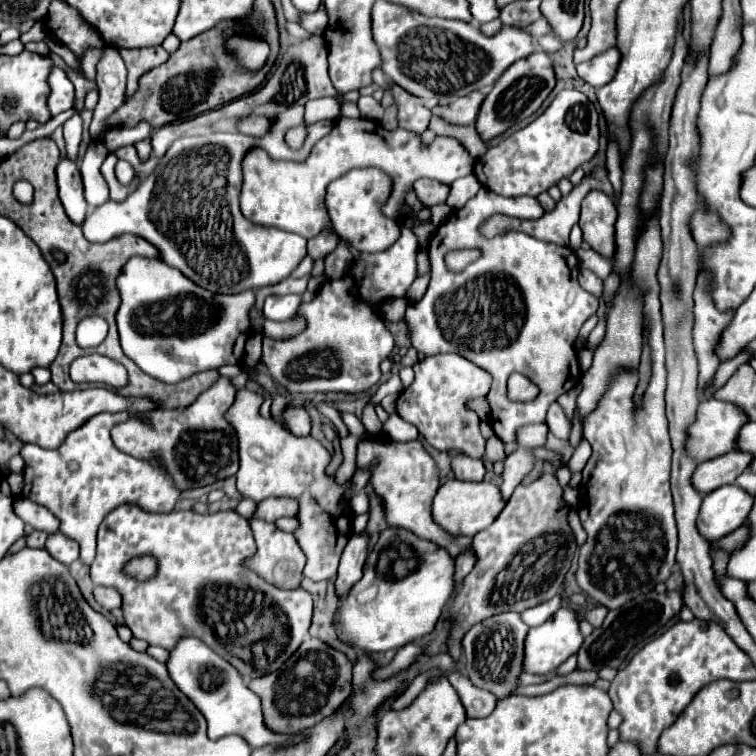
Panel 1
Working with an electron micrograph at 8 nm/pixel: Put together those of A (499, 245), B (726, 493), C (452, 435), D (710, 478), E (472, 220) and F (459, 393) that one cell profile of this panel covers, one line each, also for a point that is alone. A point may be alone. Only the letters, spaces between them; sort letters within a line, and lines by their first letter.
A E
B
C F
D

